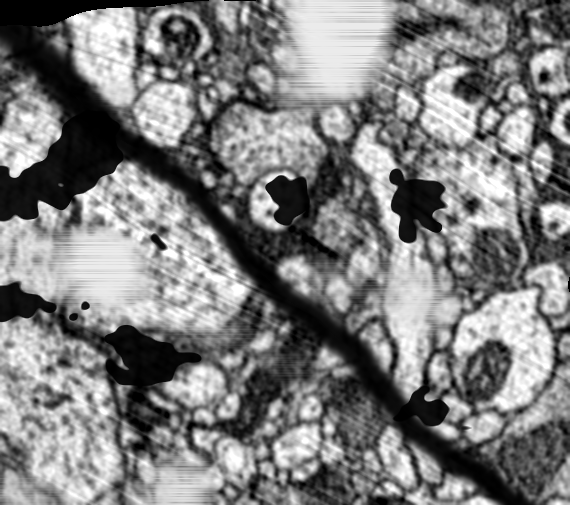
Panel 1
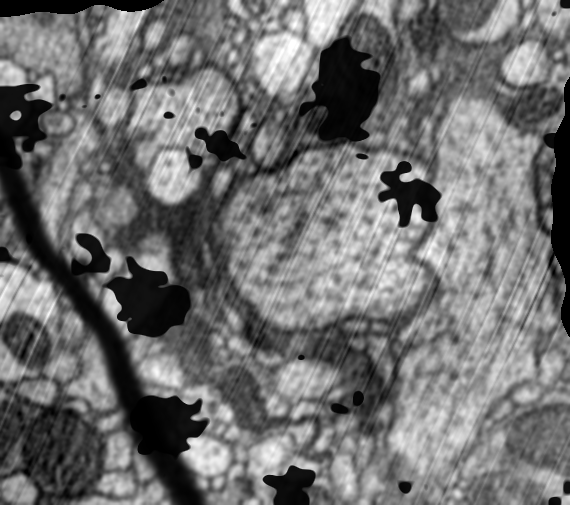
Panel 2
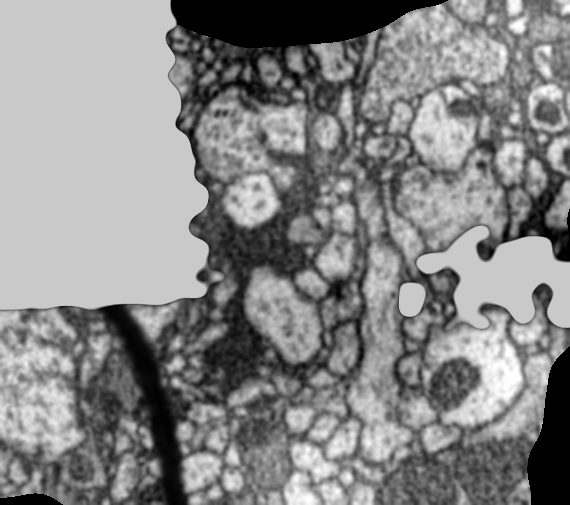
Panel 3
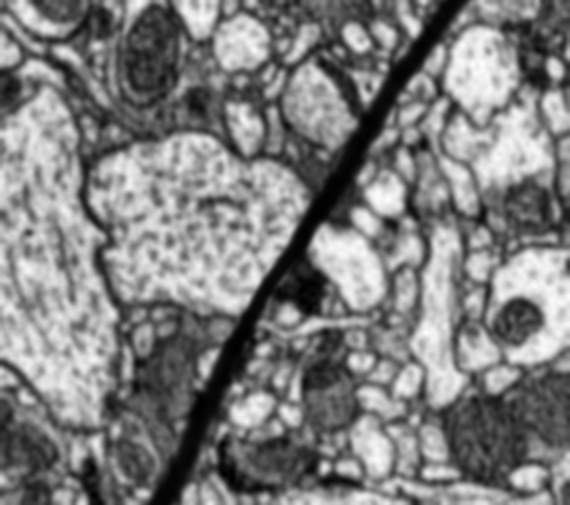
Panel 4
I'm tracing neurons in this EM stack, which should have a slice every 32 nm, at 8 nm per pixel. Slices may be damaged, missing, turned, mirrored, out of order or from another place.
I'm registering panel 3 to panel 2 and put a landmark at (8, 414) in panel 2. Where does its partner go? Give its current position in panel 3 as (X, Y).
(469, 461)

